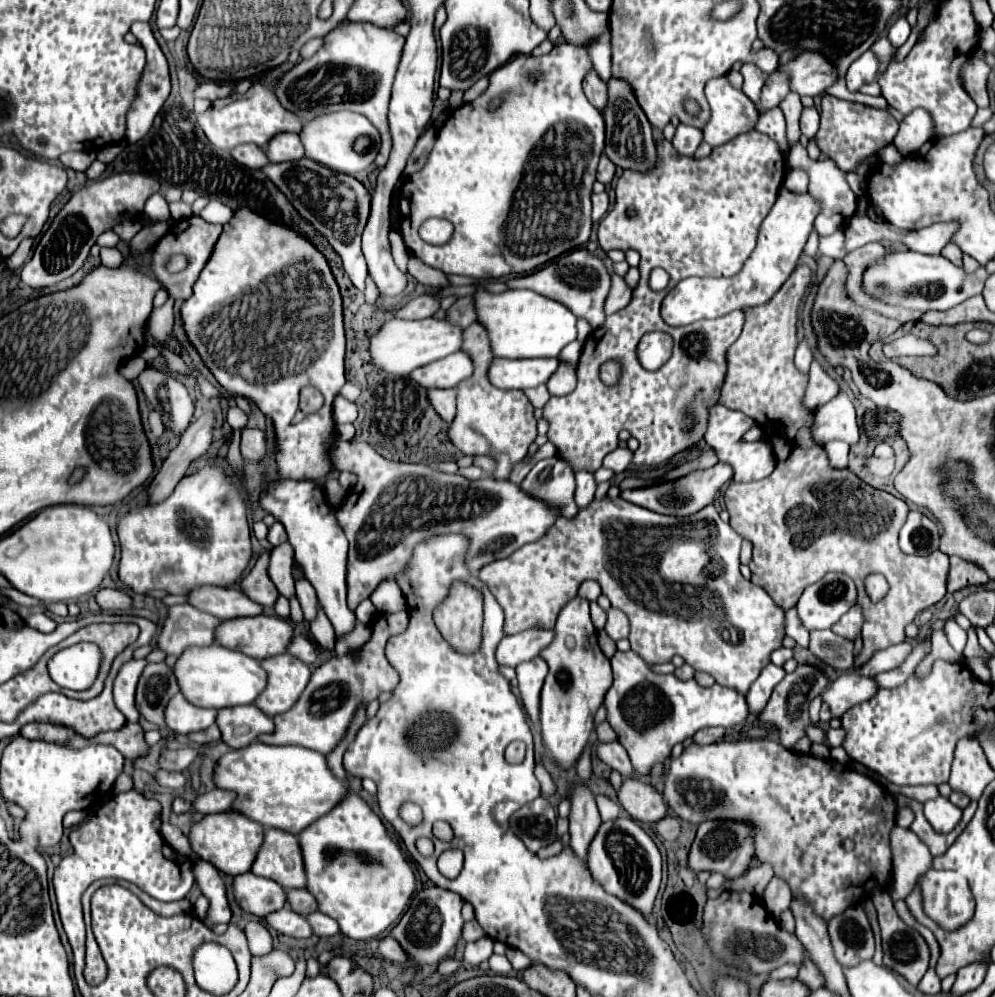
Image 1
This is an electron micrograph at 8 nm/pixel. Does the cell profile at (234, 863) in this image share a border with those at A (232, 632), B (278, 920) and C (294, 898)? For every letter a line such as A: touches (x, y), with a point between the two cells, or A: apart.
A: apart
B: apart
C: apart

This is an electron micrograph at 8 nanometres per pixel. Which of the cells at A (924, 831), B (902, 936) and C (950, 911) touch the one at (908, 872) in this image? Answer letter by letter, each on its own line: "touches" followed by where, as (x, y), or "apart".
A: touches (922, 841)
B: touches (891, 898)
C: touches (921, 875)

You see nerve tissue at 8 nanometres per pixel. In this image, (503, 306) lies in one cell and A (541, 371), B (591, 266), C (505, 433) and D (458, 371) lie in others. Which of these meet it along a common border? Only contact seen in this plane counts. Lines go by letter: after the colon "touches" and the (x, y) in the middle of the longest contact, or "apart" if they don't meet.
A: touches (526, 357)
B: touches (547, 298)
C: touches (487, 337)
D: apart

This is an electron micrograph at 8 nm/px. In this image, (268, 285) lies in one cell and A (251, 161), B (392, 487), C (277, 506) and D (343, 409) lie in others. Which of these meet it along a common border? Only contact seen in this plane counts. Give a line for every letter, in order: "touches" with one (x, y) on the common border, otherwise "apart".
A: apart
B: touches (330, 453)
C: touches (300, 480)
D: touches (332, 410)

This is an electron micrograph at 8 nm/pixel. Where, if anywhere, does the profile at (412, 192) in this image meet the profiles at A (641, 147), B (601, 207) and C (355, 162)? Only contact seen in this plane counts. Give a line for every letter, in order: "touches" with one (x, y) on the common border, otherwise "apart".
A: touches (604, 132)
B: touches (591, 208)
C: apart

